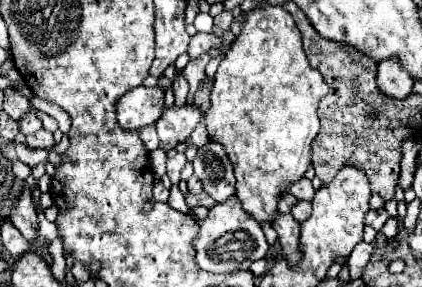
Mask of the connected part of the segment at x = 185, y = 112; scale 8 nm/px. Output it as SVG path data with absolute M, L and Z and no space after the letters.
M184 103L182 107L178 107L178 105L168 107L162 113L162 117L156 121L156 129L158 129L158 137L160 137L160 149L170 151L178 143L186 141L200 119L202 119L202 113L194 103L192 105Z

